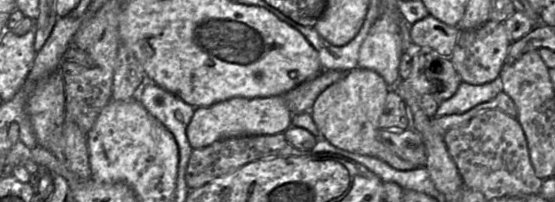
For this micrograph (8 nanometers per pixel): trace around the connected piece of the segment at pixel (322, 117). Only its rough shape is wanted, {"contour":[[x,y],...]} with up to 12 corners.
{"contour":[[357,67],[310,111],[320,138],[342,150],[414,170],[379,140],[390,89]]}

